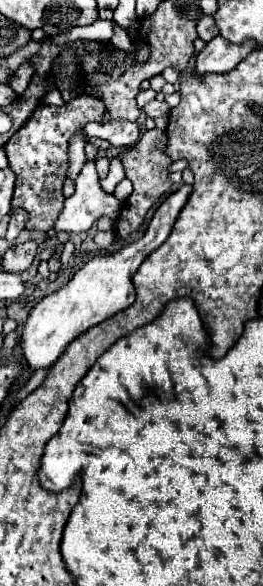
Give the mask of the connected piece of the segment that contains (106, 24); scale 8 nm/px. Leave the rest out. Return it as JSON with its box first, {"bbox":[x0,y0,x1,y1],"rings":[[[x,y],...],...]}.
{"bbox":[52,20,112,42],"rings":[[[96,20],[94,24],[86,26],[86,28],[76,28],[76,30],[70,30],[66,34],[58,34],[54,36],[52,42],[74,42],[74,40],[110,40],[112,38],[112,24],[110,20]]]}

